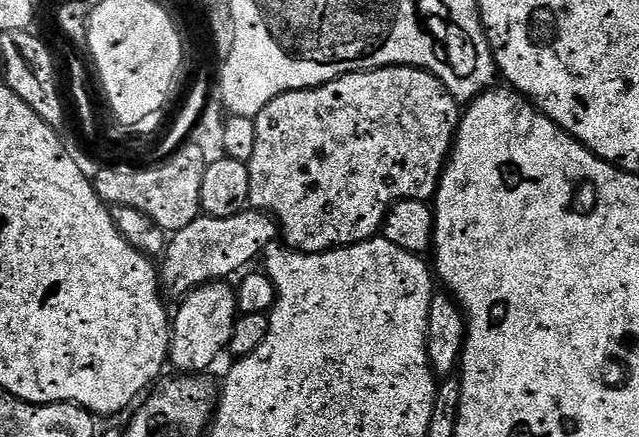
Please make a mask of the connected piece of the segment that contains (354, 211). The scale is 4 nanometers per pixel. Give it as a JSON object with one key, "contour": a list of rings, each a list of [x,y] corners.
{"contour":[[[385,66],[379,70],[365,70],[359,74],[349,74],[326,82],[322,86],[313,86],[311,90],[288,90],[276,96],[254,119],[256,128],[256,152],[252,152],[250,168],[250,201],[253,209],[270,215],[274,219],[280,238],[292,250],[302,254],[322,254],[326,250],[337,250],[339,246],[355,246],[358,242],[367,242],[381,231],[386,214],[398,202],[406,198],[425,202],[438,193],[438,184],[442,181],[442,172],[448,165],[450,151],[458,137],[460,121],[460,103],[448,92],[448,88],[435,74],[419,70],[416,66]]]}

